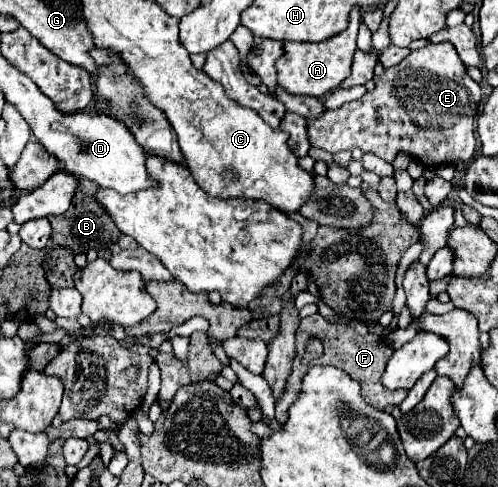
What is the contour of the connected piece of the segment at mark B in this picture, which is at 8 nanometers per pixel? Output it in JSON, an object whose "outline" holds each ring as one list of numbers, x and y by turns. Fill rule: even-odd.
{"outline":[[83,179,79,185,79,191,73,197,73,205,63,215,49,217,49,221,53,225,53,237,51,237,47,249,65,247,77,255,77,253,87,253,89,249,109,249,111,243,117,243,121,231,117,229,117,225,105,211,105,207,101,207,99,201,95,199,97,189,99,189,97,185]]}

